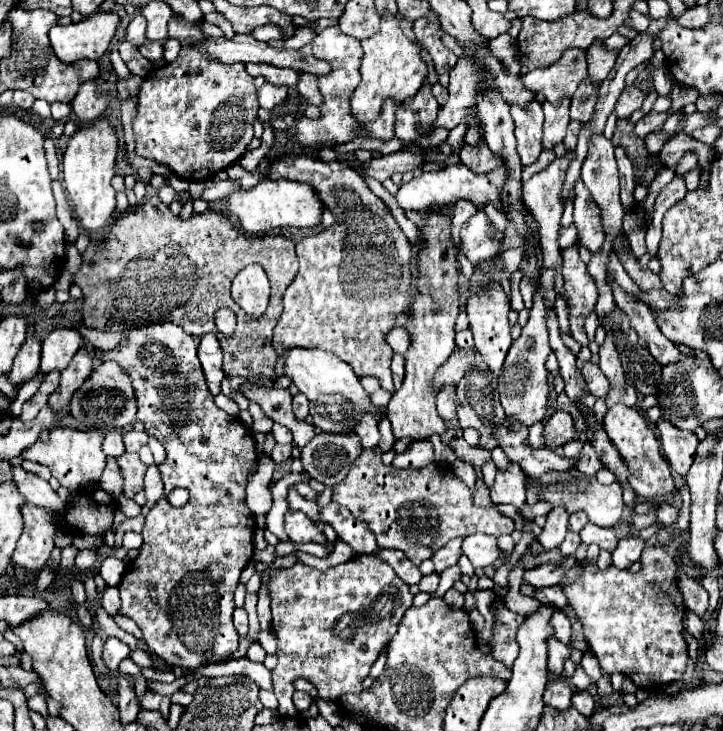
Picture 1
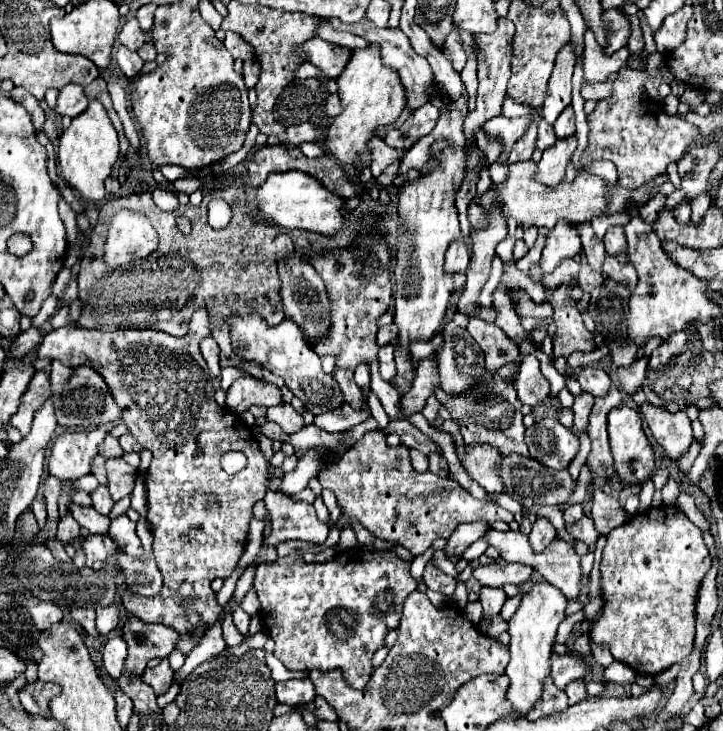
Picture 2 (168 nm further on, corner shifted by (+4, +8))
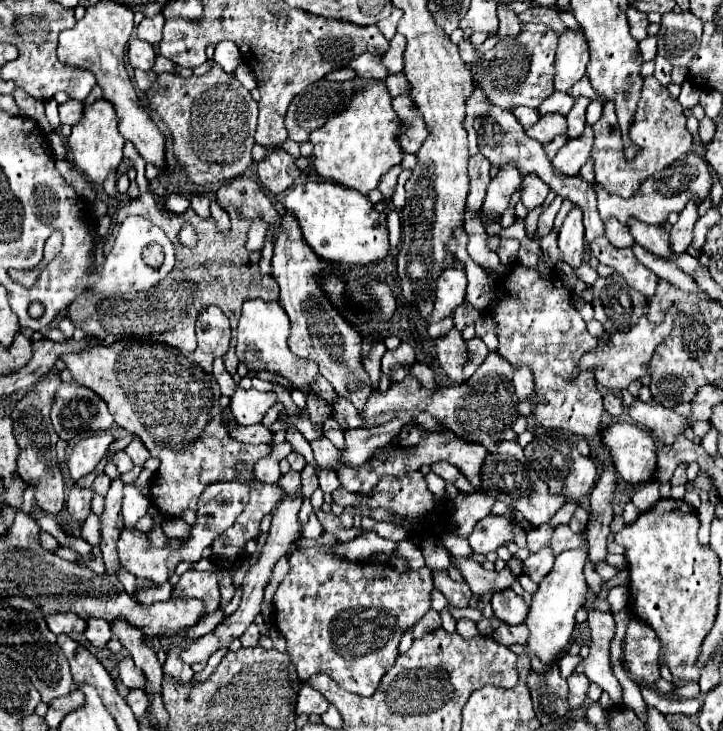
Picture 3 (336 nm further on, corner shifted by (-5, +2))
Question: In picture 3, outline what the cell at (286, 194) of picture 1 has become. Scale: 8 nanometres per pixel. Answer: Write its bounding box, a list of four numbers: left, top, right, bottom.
[284,181,390,265]

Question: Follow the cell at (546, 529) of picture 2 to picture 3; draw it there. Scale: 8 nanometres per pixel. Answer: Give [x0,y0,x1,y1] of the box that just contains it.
[524,545,554,583]

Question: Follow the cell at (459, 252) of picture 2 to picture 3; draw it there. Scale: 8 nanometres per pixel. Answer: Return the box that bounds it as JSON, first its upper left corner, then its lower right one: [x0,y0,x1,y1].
[428,267,466,323]

